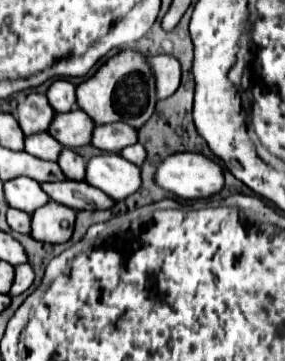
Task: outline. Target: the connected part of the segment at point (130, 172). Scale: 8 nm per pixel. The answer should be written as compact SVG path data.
M115 153L91 157L87 161L85 181L101 189L113 201L121 201L141 187L139 167L135 167L133 163Z

